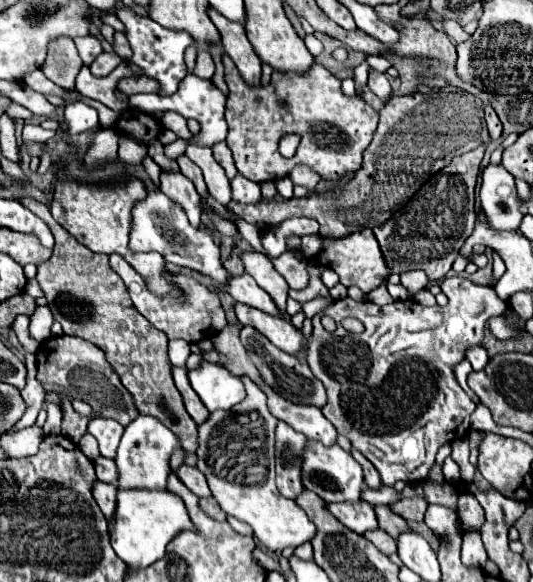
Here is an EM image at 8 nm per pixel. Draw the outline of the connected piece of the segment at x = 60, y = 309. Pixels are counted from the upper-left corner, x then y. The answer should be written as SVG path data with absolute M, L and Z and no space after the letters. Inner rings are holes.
M22 196L18 198L18 202L22 202L22 206L26 206L32 214L42 218L50 226L56 238L52 258L42 262L36 274L36 280L44 290L54 320L62 324L64 334L84 338L94 346L102 348L106 360L120 376L124 388L132 394L136 410L140 414L158 418L162 424L166 424L166 428L178 434L180 446L186 452L194 452L198 448L196 422L190 418L190 414L186 414L182 396L174 386L170 362L168 362L166 334L156 330L134 308L122 278L118 278L118 274L108 266L106 254L96 254L90 252L86 246L82 246L52 218L46 204L30 196ZM82 312L88 312L88 316L82 316Z

